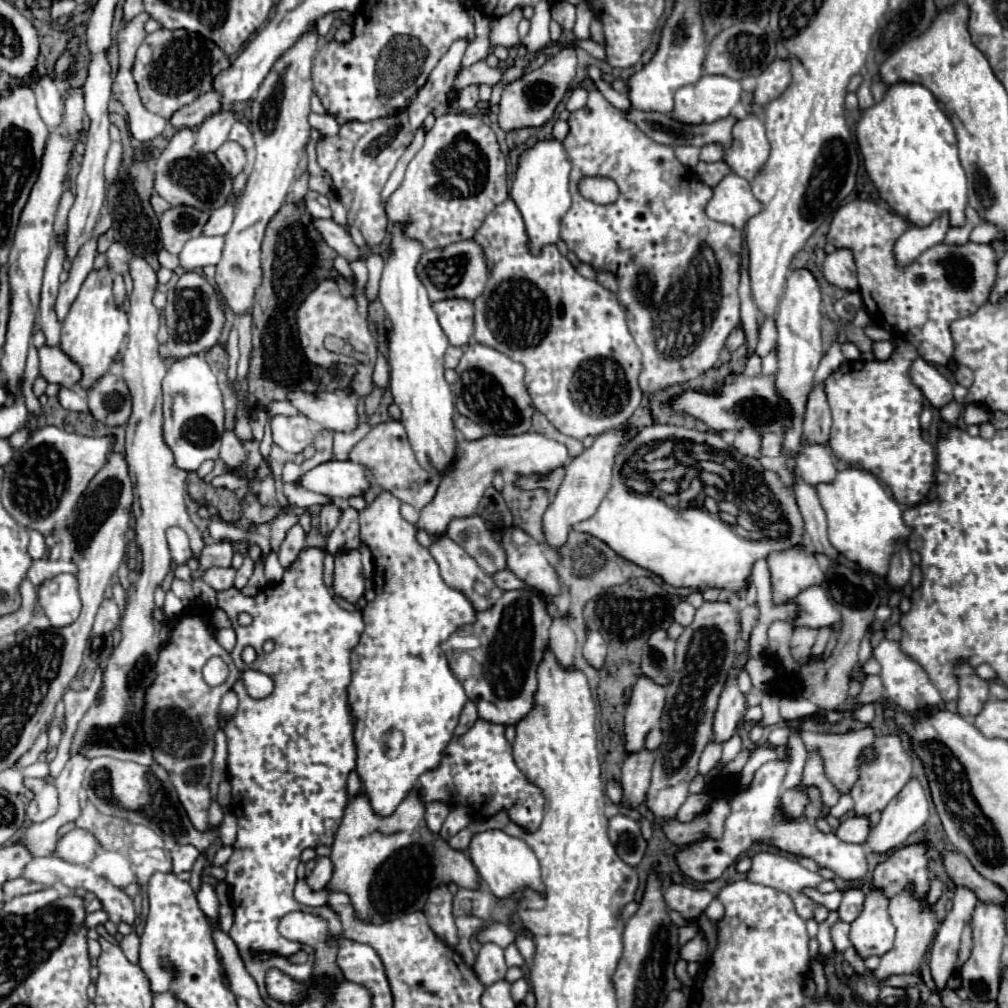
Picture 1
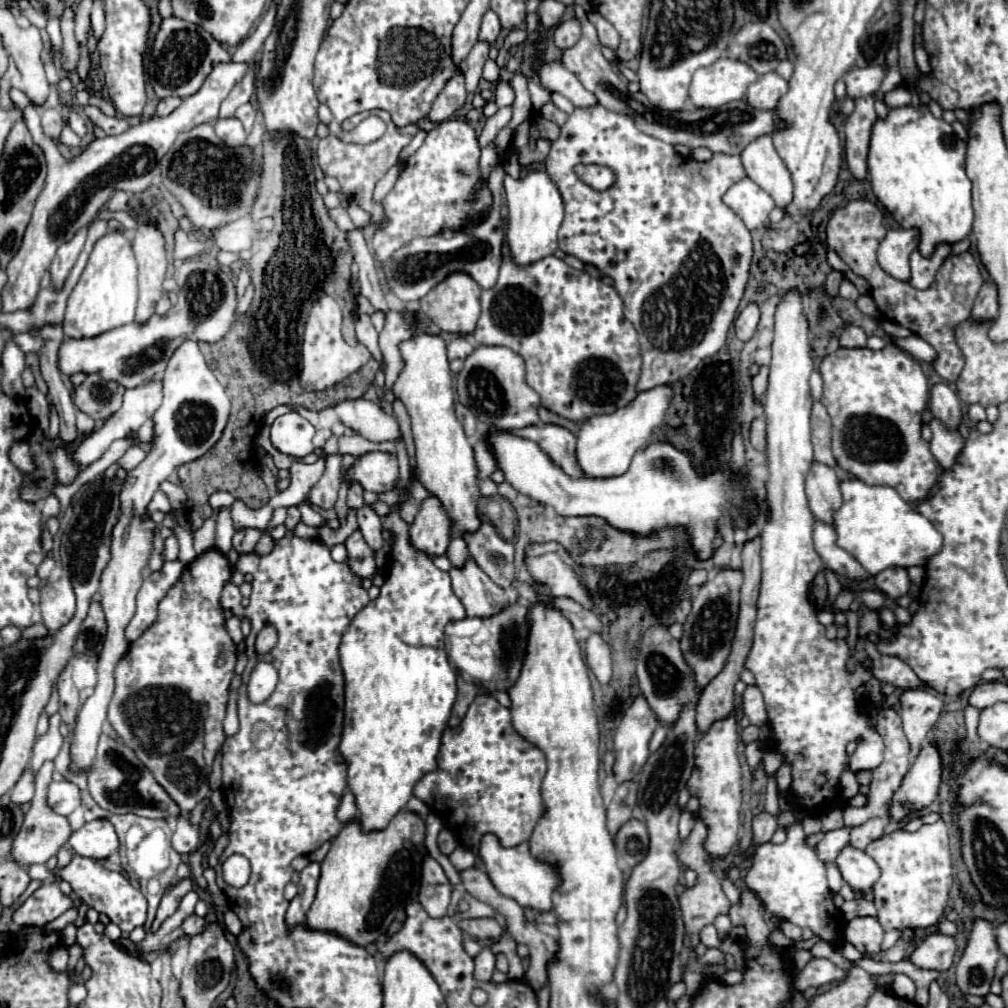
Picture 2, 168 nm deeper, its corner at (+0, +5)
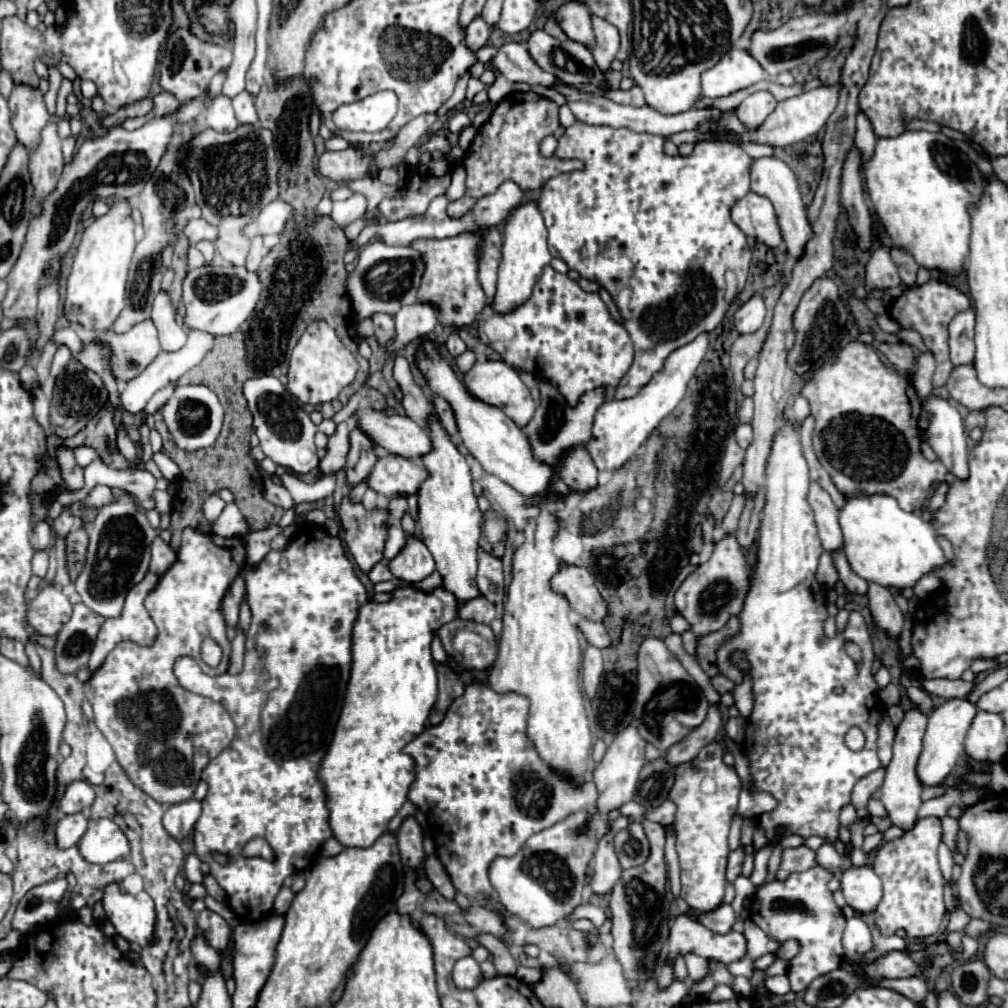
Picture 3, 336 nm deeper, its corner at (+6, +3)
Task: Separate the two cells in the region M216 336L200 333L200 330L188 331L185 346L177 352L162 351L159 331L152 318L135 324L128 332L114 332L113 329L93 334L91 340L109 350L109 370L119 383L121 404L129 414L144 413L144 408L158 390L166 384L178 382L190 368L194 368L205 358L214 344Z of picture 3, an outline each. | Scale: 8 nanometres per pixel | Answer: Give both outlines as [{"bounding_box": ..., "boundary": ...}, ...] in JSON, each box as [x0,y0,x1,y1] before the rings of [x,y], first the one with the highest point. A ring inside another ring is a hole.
[{"bounding_box":[91,318,162,386],"boundary":[[[152,318],[135,324],[128,332],[119,333],[114,332],[113,329],[100,331],[93,334],[91,340],[101,344],[101,346],[105,346],[109,350],[109,370],[115,377],[116,382],[119,383],[119,386],[124,386],[133,378],[139,377],[147,366],[154,362],[155,358],[162,352],[159,331],[157,331]]]},{"bounding_box":[120,330,216,415],"boundary":[[[200,330],[188,331],[188,338],[185,346],[177,352],[160,352],[159,356],[155,358],[154,362],[151,362],[145,371],[139,375],[137,378],[133,378],[126,385],[121,386],[120,396],[121,404],[123,408],[129,414],[135,415],[137,413],[144,413],[144,408],[147,407],[147,402],[149,402],[158,390],[161,390],[166,384],[174,384],[178,382],[190,368],[194,368],[205,358],[208,351],[214,344],[216,336],[208,333],[200,333]]]}]

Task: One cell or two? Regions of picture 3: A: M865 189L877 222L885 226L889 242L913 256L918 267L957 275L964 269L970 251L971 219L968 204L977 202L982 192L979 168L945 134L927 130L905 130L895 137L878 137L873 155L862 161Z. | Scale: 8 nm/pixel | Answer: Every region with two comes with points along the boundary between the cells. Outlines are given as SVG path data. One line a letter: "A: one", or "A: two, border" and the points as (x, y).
A: one

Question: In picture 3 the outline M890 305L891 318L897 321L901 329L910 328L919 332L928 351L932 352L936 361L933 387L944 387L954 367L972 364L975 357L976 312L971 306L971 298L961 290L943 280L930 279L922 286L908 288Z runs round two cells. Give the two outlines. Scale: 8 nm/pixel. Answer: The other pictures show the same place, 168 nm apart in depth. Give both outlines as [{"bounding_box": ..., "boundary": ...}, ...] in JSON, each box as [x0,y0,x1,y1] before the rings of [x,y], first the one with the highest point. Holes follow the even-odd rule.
[{"bounding_box":[890,279,971,388],"boundary":[[[930,279],[922,286],[908,288],[892,300],[890,305],[891,318],[897,321],[901,329],[910,328],[922,336],[925,346],[932,352],[936,361],[932,385],[935,388],[944,387],[954,368],[950,357],[949,326],[956,314],[971,306],[971,298],[943,280]]]},{"bounding_box":[949,306,976,367],"boundary":[[[973,306],[953,317],[949,326],[950,357],[954,367],[972,364],[975,357],[974,329],[976,312]]]}]

